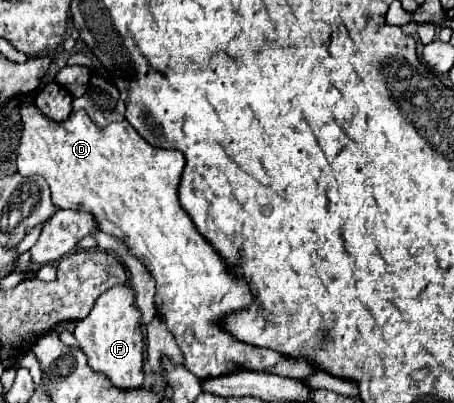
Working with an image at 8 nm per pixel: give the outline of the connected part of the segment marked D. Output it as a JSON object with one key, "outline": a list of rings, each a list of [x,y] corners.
{"outline":[[[21,104],[21,122],[23,130],[17,148],[17,172],[25,176],[37,172],[39,176],[43,176],[51,188],[51,196],[57,208],[89,210],[103,232],[121,238],[127,244],[129,252],[147,264],[149,272],[157,280],[157,312],[163,316],[171,334],[175,336],[177,346],[181,348],[185,358],[183,366],[189,372],[203,380],[235,370],[265,370],[285,360],[285,356],[281,356],[279,352],[259,350],[257,346],[235,340],[219,326],[221,316],[249,306],[251,294],[241,280],[231,278],[231,274],[223,266],[223,258],[197,232],[189,214],[181,208],[177,188],[185,166],[185,156],[179,150],[161,150],[147,144],[127,120],[99,128],[83,110],[73,110],[67,120],[55,122],[43,118],[43,114],[33,104]]]}

